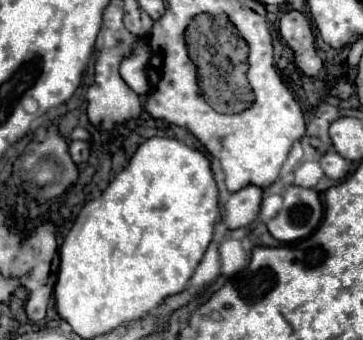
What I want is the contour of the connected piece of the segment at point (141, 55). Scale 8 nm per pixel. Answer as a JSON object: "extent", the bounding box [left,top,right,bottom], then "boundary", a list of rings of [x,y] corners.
{"extent":[120,39,150,95],"boundary":[[[142,39],[142,43],[132,45],[132,55],[124,57],[122,63],[120,63],[122,79],[138,95],[148,93],[148,79],[146,79],[146,63],[148,63],[148,59],[150,59],[150,49]]]}

